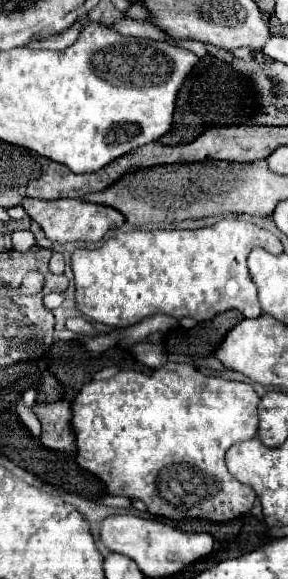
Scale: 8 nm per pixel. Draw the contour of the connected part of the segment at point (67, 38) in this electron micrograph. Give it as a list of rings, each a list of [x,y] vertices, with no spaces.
[[[82,21],[74,23],[74,27],[70,27],[68,31],[64,31],[56,39],[52,37],[52,39],[46,39],[46,41],[32,41],[28,47],[32,47],[32,49],[66,49],[78,39],[78,33],[80,33],[78,29],[80,27],[82,27]]]

